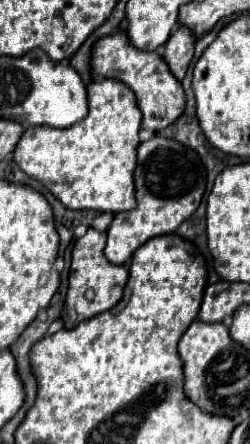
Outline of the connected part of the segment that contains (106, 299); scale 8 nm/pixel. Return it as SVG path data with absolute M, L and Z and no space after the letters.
M89 228L87 234L75 242L73 262L69 270L69 290L61 314L65 320L65 328L75 328L75 324L89 320L101 314L103 310L111 310L123 296L123 288L129 280L129 270L125 266L115 266L105 258L103 254L105 240L107 240L107 232Z

